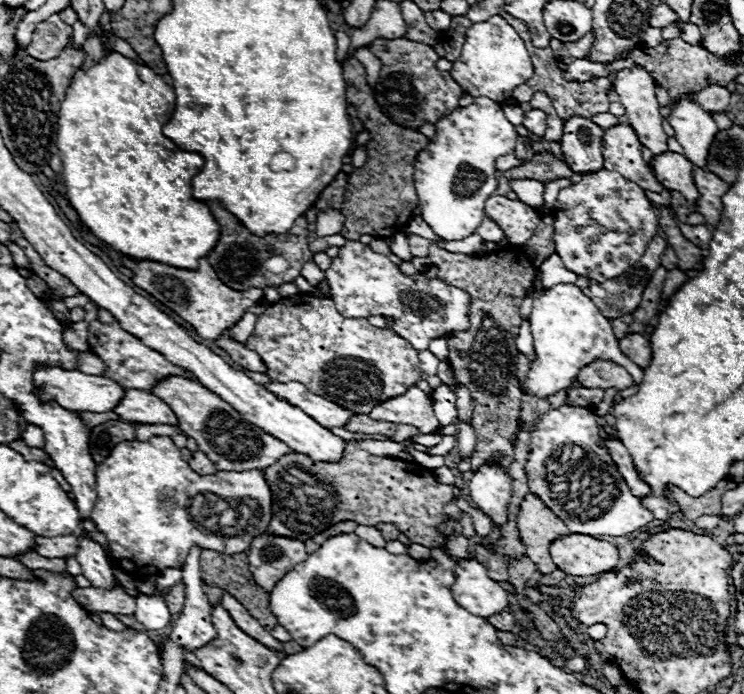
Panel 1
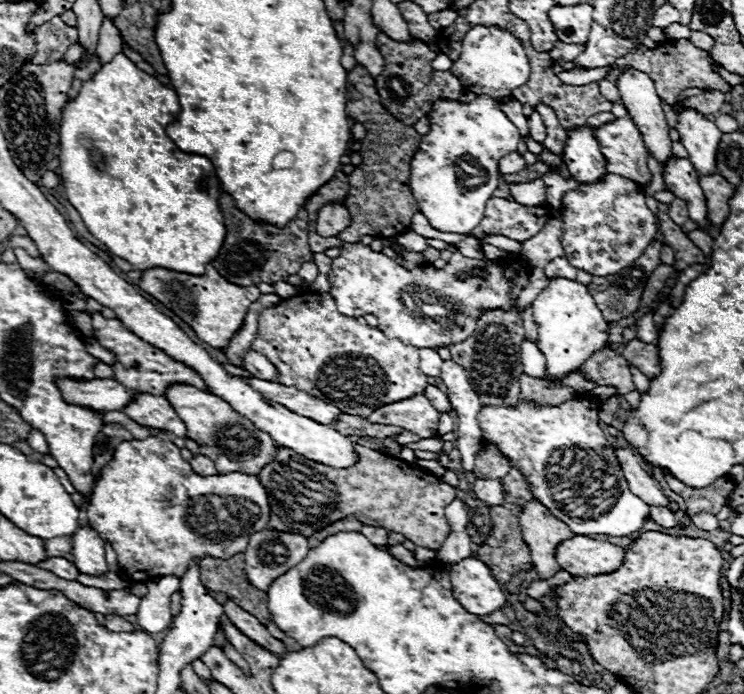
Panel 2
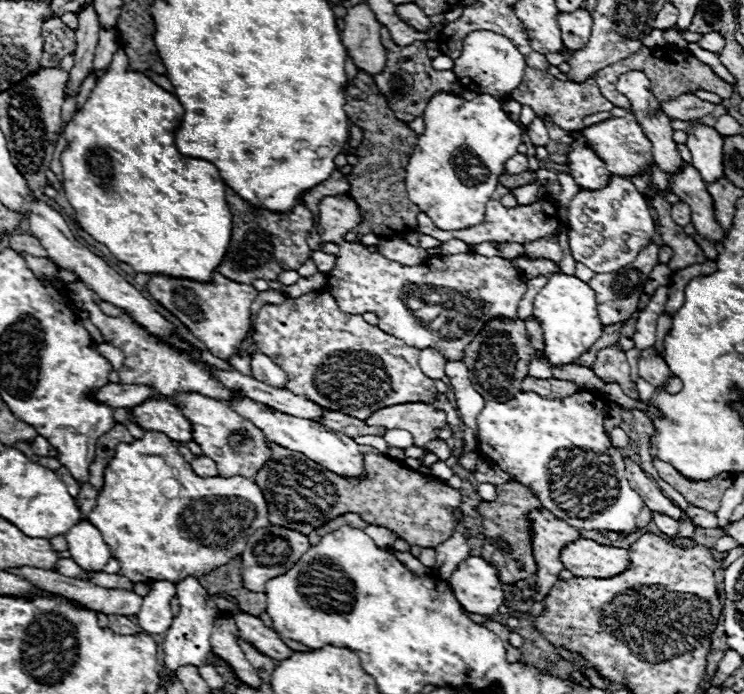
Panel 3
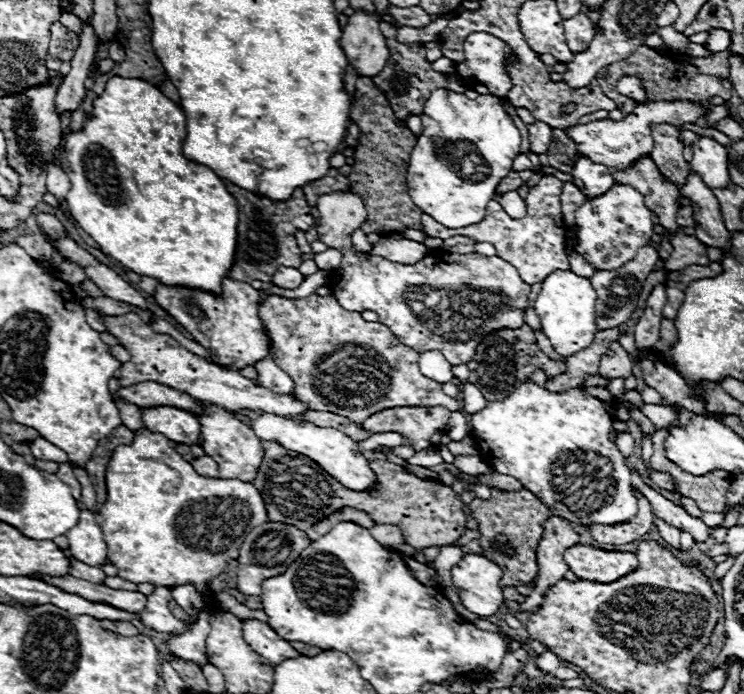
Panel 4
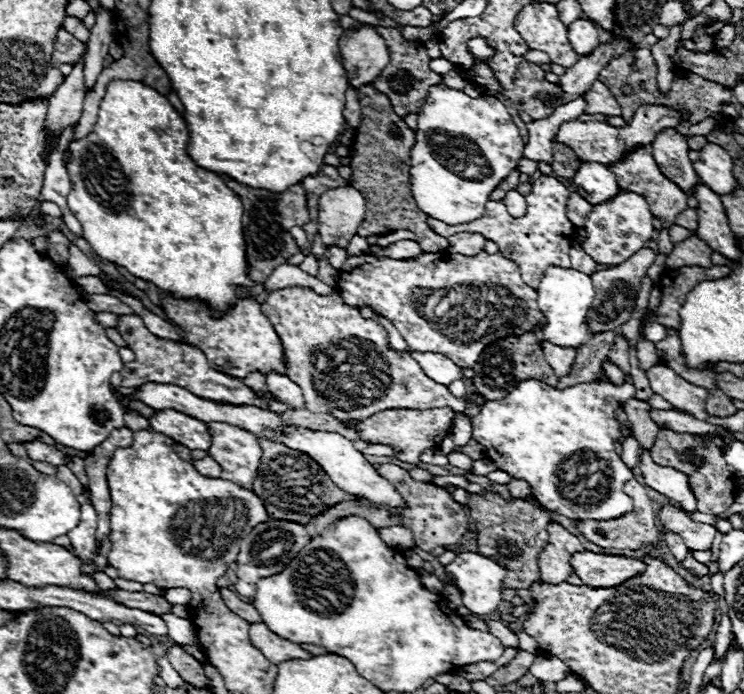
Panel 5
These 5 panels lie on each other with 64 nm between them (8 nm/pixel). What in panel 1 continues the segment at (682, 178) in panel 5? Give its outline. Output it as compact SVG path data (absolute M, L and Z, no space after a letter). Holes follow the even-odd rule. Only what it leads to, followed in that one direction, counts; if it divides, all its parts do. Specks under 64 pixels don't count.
M632 66L632 68L624 68L624 70L618 70L614 74L614 92L620 96L620 104L624 106L626 114L626 122L634 128L636 136L640 138L640 142L652 152L652 154L660 154L666 148L666 134L662 130L662 116L660 116L660 104L656 100L656 82L654 78L640 66Z

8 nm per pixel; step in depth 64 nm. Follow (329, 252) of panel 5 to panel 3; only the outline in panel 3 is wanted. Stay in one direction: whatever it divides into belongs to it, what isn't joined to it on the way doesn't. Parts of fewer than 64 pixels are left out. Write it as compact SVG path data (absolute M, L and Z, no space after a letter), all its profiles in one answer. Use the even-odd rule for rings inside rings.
M320 250L311 251L311 256L314 264L318 266L318 272L322 272L322 274L328 274L336 262L336 256L330 256L330 254L320 252Z

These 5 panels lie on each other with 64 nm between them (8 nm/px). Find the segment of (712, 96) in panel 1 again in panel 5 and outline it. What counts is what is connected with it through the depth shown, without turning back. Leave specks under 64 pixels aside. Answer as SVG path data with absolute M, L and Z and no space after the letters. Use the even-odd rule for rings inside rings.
M644 104L634 112L632 120L622 128L610 126L608 122L596 122L596 120L592 120L592 122L570 120L570 122L564 122L560 126L560 130L556 134L556 140L568 144L578 154L580 160L610 166L610 164L616 164L618 160L622 160L622 156L630 154L634 148L652 144L658 130L674 128L674 126L678 126L678 122L682 122L682 116L676 110L670 110L666 106L656 106L656 104Z

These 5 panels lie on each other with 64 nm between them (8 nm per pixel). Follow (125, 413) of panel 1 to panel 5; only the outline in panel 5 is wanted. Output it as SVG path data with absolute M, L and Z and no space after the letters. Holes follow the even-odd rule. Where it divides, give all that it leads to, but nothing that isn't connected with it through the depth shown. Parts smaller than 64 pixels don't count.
M164 408L158 410L148 422L154 432L166 434L190 450L208 450L210 446L208 426L188 414Z

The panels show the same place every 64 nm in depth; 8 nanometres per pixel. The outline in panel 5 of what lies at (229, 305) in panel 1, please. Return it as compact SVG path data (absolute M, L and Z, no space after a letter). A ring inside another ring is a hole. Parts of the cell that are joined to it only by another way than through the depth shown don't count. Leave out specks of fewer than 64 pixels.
M238 288L234 308L230 308L230 312L218 320L210 316L210 308L206 308L202 300L182 300L182 298L174 298L174 294L162 292L160 302L168 318L172 318L184 332L192 334L186 340L202 348L210 364L218 368L220 372L226 372L238 378L246 378L246 374L252 370L258 370L262 374L270 370L278 370L286 374L282 344L278 340L278 334L274 332L268 318L260 312L260 304L256 302L256 298L250 296L250 288Z

